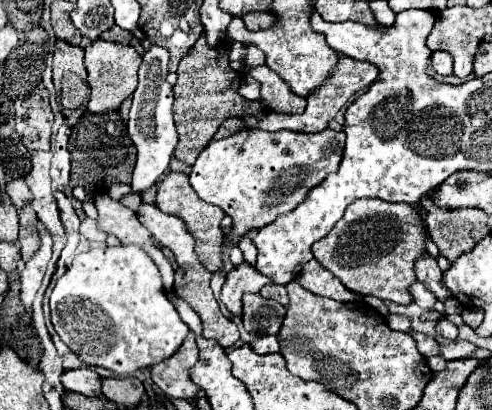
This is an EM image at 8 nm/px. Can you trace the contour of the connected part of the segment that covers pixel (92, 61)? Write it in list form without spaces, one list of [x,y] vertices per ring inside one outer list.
[[[94,40],[90,46],[84,48],[86,52],[86,70],[88,70],[88,84],[90,84],[90,102],[88,112],[90,114],[108,114],[116,112],[120,104],[132,96],[138,84],[138,68],[140,68],[140,54],[132,46],[124,46],[118,42],[108,40]]]

